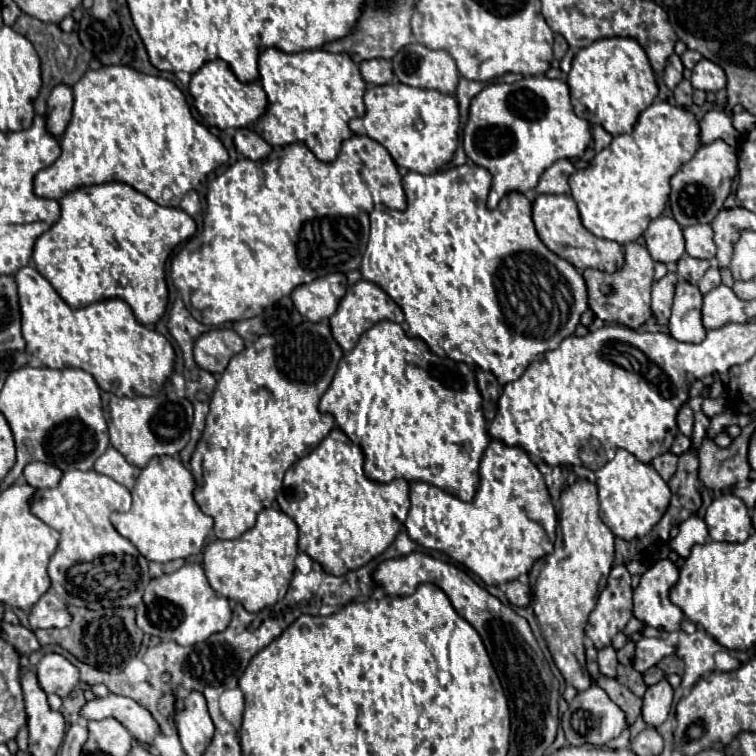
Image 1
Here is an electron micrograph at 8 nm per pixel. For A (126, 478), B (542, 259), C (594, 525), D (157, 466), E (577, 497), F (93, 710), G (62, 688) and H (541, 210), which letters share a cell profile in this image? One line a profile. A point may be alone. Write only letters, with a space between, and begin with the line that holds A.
A
B
C E
D
F
G
H

